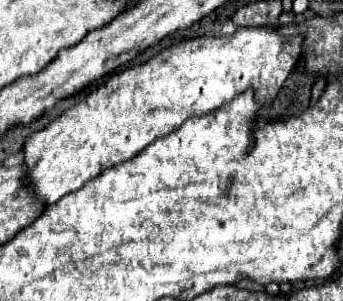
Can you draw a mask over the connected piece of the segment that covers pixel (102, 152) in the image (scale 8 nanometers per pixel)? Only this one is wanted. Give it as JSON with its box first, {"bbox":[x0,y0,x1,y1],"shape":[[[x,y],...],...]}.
{"bbox":[24,27,304,205],"shape":[[[240,27],[228,37],[196,37],[180,41],[142,65],[122,69],[114,73],[106,83],[96,87],[88,97],[78,101],[72,109],[64,111],[48,127],[32,133],[24,145],[24,163],[28,167],[28,177],[34,181],[34,195],[46,201],[46,205],[56,203],[62,195],[78,191],[88,179],[94,179],[104,169],[132,159],[144,147],[154,143],[158,137],[172,133],[188,117],[206,115],[222,105],[230,103],[236,95],[254,87],[260,101],[270,105],[278,95],[282,83],[292,73],[296,61],[300,59],[300,49],[304,35],[284,37],[278,27]]]}

